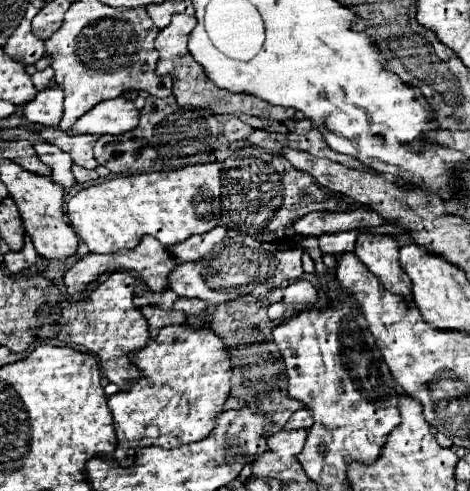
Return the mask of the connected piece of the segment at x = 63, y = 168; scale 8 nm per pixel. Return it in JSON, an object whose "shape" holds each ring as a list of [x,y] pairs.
{"shape":[[[35,142],[33,144],[35,146],[35,150],[37,150],[37,156],[41,158],[41,162],[45,162],[53,172],[51,172],[51,178],[57,182],[57,184],[61,184],[63,188],[69,188],[69,186],[73,186],[75,184],[75,180],[73,180],[73,174],[71,174],[71,158],[63,152],[63,150],[59,150],[57,146],[53,146],[53,144],[49,144],[49,142]]]}

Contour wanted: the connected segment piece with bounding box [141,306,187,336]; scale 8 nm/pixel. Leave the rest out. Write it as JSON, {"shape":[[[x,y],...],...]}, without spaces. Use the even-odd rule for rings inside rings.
{"shape":[[[143,306],[141,312],[147,318],[149,334],[151,336],[155,336],[159,332],[159,326],[167,326],[167,324],[187,324],[187,316],[183,312],[161,310],[157,306]]]}

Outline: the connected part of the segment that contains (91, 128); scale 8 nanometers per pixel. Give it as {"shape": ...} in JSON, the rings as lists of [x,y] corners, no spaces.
{"shape":[[[119,96],[113,100],[99,102],[93,110],[85,112],[69,132],[79,134],[125,134],[137,126],[139,110],[131,100]]]}

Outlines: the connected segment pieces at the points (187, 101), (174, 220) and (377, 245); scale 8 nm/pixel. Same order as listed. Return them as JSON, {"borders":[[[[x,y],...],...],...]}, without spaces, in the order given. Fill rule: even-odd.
{"borders":[[[[173,14],[169,26],[165,26],[159,36],[155,38],[155,48],[159,52],[157,62],[157,74],[171,74],[173,76],[173,94],[177,98],[179,106],[195,106],[195,108],[207,108],[213,114],[251,114],[261,116],[269,120],[287,120],[295,114],[293,108],[281,108],[281,106],[269,106],[269,102],[261,102],[259,98],[253,98],[251,94],[233,94],[229,90],[221,90],[209,82],[205,70],[201,70],[201,64],[195,62],[195,58],[187,50],[187,36],[195,28],[197,18],[185,16],[185,14]]],[[[207,162],[167,172],[113,176],[71,196],[67,216],[95,254],[135,248],[145,234],[157,238],[163,246],[173,246],[193,234],[205,234],[221,222],[221,168],[217,162]]],[[[361,232],[355,244],[355,254],[389,292],[401,296],[411,294],[411,280],[405,270],[401,270],[399,242],[395,236]]]]}

